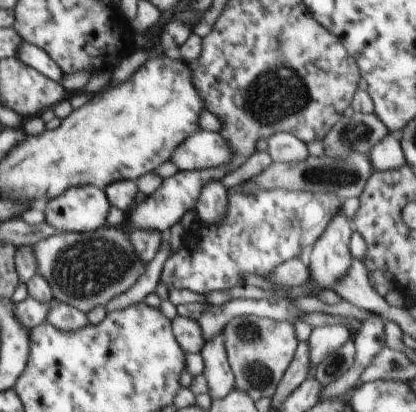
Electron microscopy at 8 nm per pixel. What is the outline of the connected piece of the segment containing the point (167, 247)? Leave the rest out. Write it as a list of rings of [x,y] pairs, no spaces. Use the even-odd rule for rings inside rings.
[[[166,235],[162,239],[162,245],[158,249],[158,253],[154,255],[154,259],[146,264],[146,271],[142,271],[142,277],[138,277],[136,284],[128,291],[124,291],[121,295],[114,297],[111,301],[108,301],[106,312],[114,311],[114,309],[126,309],[130,305],[136,305],[140,301],[153,293],[158,285],[161,277],[161,272],[168,259],[171,251],[171,245],[168,243],[168,236]]]

